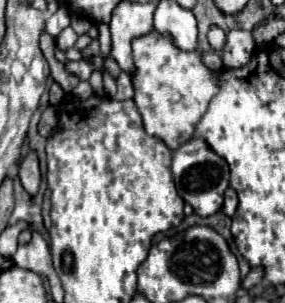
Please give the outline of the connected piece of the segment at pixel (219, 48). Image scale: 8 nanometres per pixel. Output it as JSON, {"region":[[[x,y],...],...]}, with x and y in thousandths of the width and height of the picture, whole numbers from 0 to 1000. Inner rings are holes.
{"region":[[[740,86],[733,112],[726,112],[726,132],[733,132],[733,145],[740,145],[740,158],[754,172],[782,172],[789,139],[796,139],[796,119],[789,119],[789,106],[768,86]]]}

